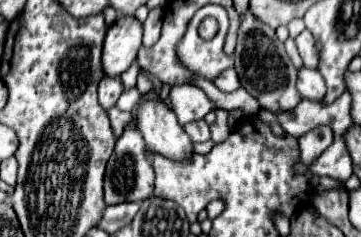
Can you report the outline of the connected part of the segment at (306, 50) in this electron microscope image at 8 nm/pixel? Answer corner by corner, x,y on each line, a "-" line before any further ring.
304,30
304,32
296,38
296,44
298,44
300,56
302,56
302,60
304,60
304,66
318,68
318,50
316,50
316,42
314,42
312,34
310,34
308,30

